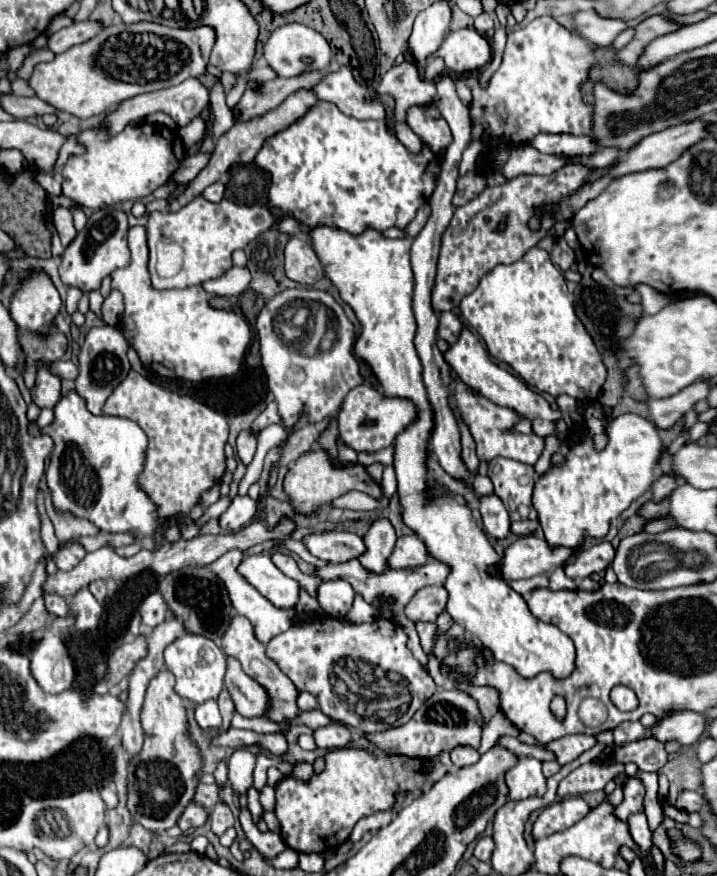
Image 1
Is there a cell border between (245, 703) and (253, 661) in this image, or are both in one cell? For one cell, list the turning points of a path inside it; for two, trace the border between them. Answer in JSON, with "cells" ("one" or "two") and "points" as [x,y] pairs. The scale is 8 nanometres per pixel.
{"cells":"two","points":[[227,657],[237,658],[241,662],[244,672],[266,690],[266,694],[268,694],[268,707],[265,717]]}

